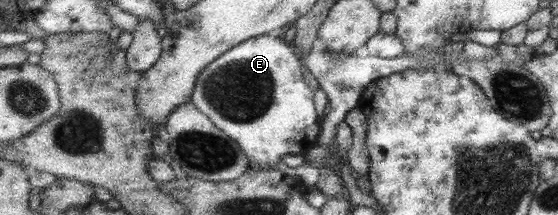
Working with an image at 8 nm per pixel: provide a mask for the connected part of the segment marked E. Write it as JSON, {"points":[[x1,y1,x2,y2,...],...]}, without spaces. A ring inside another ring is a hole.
{"points":[[275,34,260,35,235,45,205,66,195,78,191,103,219,130,239,144,243,154,253,162,251,166,273,165,285,154,303,155,315,149,319,120,313,110,313,96,301,78,299,60,285,40]]}

